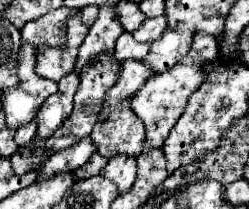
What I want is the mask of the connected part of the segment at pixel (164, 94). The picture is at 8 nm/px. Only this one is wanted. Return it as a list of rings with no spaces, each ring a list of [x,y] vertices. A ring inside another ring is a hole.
[[[197,34],[193,38],[191,50],[187,56],[183,56],[169,72],[165,74],[153,74],[143,88],[133,96],[131,100],[131,110],[143,120],[145,130],[147,130],[147,142],[153,148],[163,146],[163,142],[169,136],[169,130],[173,128],[175,120],[183,114],[183,108],[187,104],[187,96],[191,96],[195,90],[205,80],[205,76],[209,72],[213,72],[213,68],[219,62],[219,48],[217,48],[217,40],[209,34]]]

